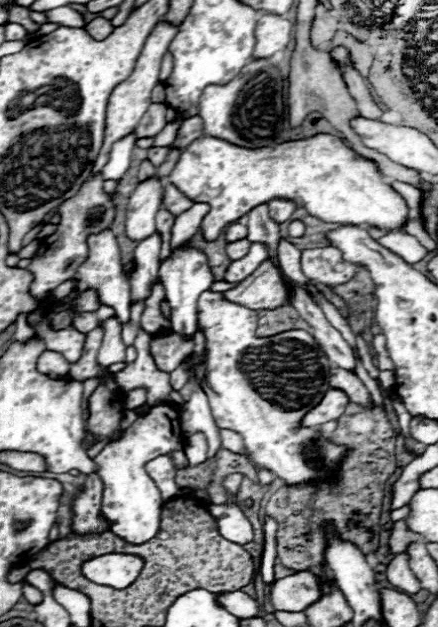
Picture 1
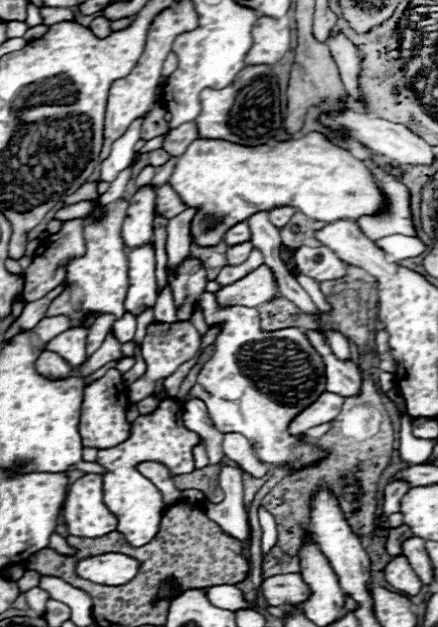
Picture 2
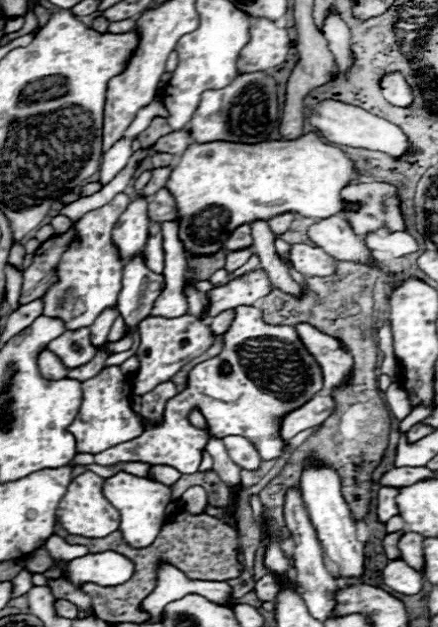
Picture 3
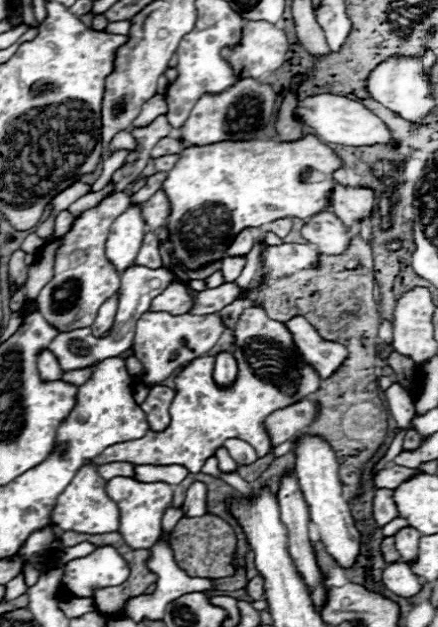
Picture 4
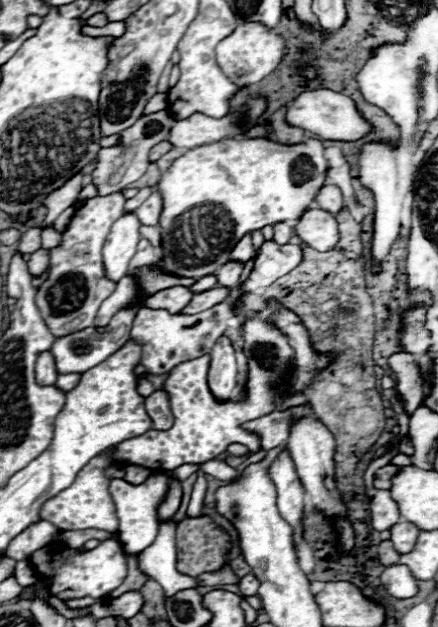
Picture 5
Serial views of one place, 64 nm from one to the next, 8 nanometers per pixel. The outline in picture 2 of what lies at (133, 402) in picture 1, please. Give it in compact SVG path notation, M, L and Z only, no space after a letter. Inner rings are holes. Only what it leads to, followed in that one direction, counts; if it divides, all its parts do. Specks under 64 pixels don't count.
M192 320L154 322L154 324L150 324L146 328L146 336L144 336L142 346L140 346L140 354L142 354L142 358L146 362L146 374L130 384L130 388L128 388L130 402L140 402L142 398L150 396L154 392L154 388L156 388L156 382L162 380L162 378L168 378L170 374L174 374L178 370L180 364L194 358L196 352L200 350L200 346L202 346L202 338L200 338L198 330L194 328Z

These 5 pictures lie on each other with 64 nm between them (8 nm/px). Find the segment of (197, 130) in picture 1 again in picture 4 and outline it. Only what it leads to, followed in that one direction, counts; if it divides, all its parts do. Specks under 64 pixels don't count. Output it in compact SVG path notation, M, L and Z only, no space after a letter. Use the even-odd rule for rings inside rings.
M162 138L154 148L152 148L152 158L160 158L164 154L176 154L180 152L182 148L182 142L178 138Z

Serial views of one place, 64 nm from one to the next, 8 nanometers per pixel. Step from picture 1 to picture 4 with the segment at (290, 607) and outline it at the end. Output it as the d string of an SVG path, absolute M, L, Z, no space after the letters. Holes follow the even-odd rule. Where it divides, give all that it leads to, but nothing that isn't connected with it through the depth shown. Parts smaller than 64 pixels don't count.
M260 576L248 580L246 594L248 594L252 600L262 600L262 598L264 598L264 580L262 580Z

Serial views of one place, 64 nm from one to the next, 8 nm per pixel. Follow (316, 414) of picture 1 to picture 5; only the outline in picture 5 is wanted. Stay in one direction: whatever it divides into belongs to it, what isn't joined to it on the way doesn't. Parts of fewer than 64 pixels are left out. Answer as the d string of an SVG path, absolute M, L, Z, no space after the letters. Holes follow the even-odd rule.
M292 408L286 412L272 412L266 414L258 420L252 420L250 424L244 424L242 428L246 428L248 432L256 432L260 436L260 448L264 452L280 446L286 442L288 434L290 434L290 420L294 416L302 416L304 408Z

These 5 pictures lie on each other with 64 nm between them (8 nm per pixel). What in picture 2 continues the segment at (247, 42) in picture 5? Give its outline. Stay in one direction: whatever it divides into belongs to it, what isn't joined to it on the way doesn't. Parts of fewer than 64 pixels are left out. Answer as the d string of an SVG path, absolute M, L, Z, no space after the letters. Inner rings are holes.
M258 18L252 28L252 48L246 54L246 66L276 64L290 48L290 30L280 28L274 18Z

